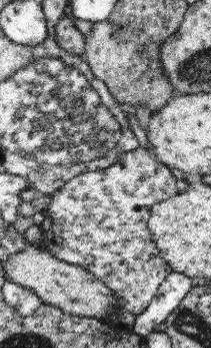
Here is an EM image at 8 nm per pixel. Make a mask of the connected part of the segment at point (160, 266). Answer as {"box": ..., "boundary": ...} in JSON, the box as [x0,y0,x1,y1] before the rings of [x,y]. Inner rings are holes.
{"box":[41,148,178,315],"boundary":[[[136,148],[136,150],[122,153],[117,156],[116,163],[112,164],[109,168],[105,170],[98,170],[96,172],[87,172],[86,174],[80,174],[72,180],[68,181],[62,188],[59,188],[52,194],[52,202],[48,205],[47,215],[45,216],[45,221],[41,224],[43,231],[42,239],[46,239],[48,243],[48,250],[60,260],[67,262],[68,264],[74,264],[82,266],[88,269],[96,278],[99,278],[102,282],[106,283],[114,292],[117,292],[117,298],[121,300],[121,304],[124,304],[124,308],[129,310],[134,315],[142,314],[146,310],[150,301],[154,298],[155,294],[158,292],[159,286],[165,281],[165,278],[172,272],[170,270],[170,265],[162,259],[160,250],[152,238],[151,232],[148,228],[148,218],[150,218],[151,208],[158,204],[159,202],[171,199],[173,196],[178,194],[178,182],[177,179],[172,175],[172,172],[157,159],[155,151],[153,148]]]}

